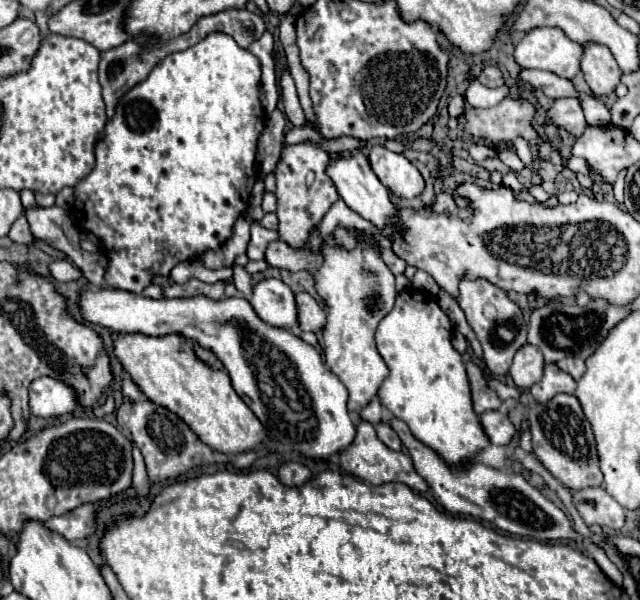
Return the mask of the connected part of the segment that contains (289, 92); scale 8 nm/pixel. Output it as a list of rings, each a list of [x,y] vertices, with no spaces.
[[[282,69],[280,89],[282,89],[282,101],[284,101],[284,113],[286,113],[286,117],[290,119],[292,125],[302,127],[302,125],[306,123],[306,119],[304,119],[304,111],[302,111],[302,107],[300,107],[298,95],[296,95],[294,79],[292,79],[292,75],[290,75],[288,69]]]

